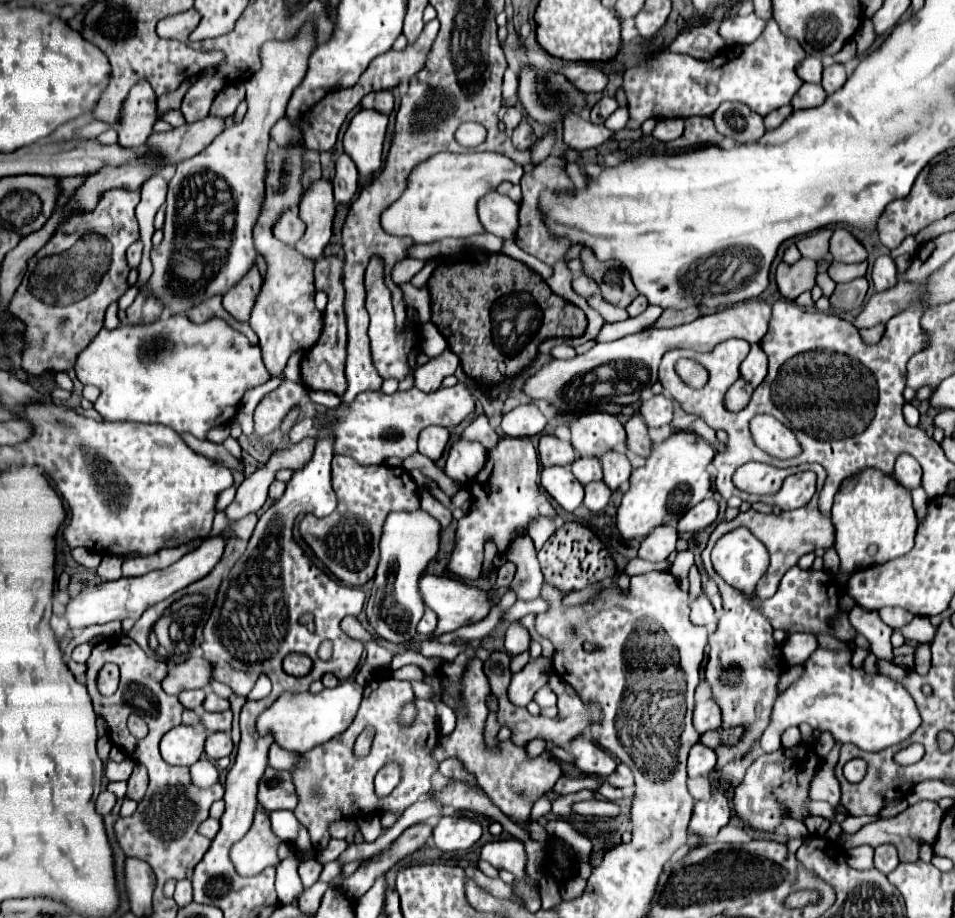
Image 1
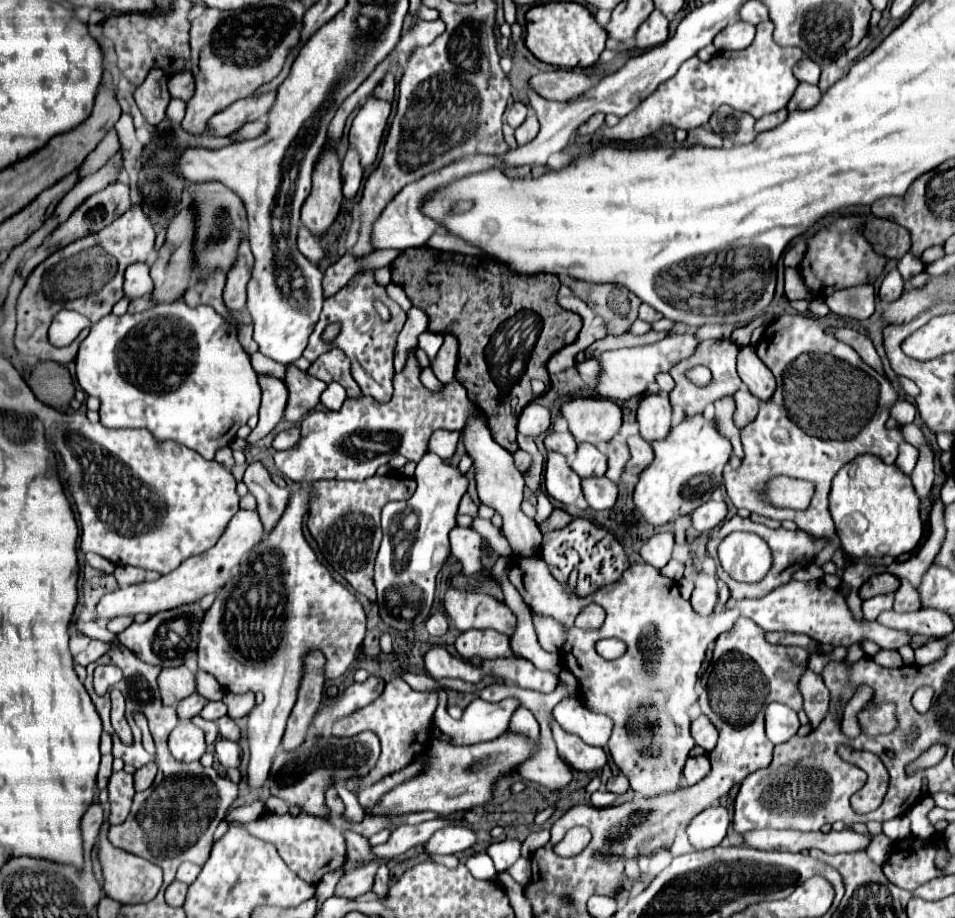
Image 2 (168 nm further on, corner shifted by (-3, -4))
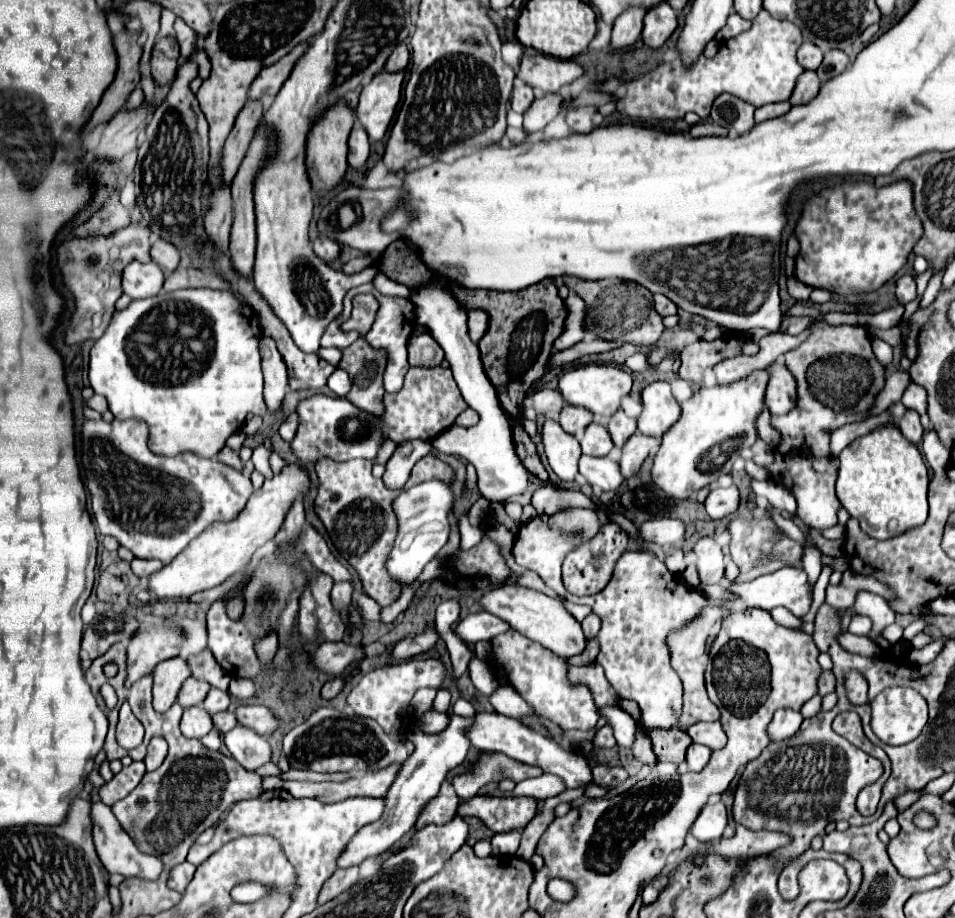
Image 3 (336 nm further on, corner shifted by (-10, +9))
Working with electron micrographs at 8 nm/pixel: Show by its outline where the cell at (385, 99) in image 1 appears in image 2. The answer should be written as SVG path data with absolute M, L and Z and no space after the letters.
M387 73L385 79L377 85L377 89L373 91L373 97L377 99L383 99L383 101L393 101L393 91L395 91L395 75L393 73Z

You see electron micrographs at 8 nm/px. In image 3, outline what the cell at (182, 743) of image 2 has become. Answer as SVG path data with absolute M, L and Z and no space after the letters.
M192 706L184 710L180 730L186 738L202 738L212 730L212 716L202 706Z

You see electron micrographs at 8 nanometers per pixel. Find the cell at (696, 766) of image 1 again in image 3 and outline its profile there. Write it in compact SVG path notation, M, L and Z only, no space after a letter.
M692 744L686 752L686 764L688 764L688 770L690 772L700 772L708 760L710 760L710 754L712 750L708 746L700 746L700 744Z

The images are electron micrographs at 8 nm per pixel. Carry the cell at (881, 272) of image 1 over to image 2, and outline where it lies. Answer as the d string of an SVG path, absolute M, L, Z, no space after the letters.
M895 269L895 271L889 271L889 273L885 275L885 279L883 279L881 287L879 287L879 297L881 297L883 303L893 303L895 299L901 297L903 289L905 289L903 277L901 277L901 273Z

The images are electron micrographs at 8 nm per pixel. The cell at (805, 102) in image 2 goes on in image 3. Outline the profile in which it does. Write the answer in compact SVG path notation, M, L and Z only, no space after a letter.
M806 70L796 82L796 88L794 88L792 96L790 96L790 104L806 104L806 102L810 102L818 94L820 86L822 86L822 82L816 76L816 72Z

